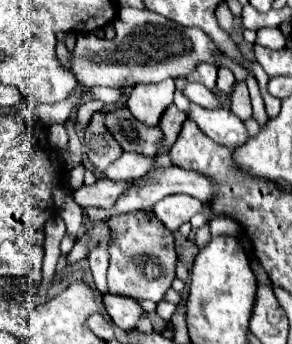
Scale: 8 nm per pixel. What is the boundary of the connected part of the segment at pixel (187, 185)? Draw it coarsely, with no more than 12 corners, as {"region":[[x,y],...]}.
{"region":[[178,166],[160,168],[108,212],[86,208],[92,222],[152,208],[170,194],[208,204],[212,182]]}

